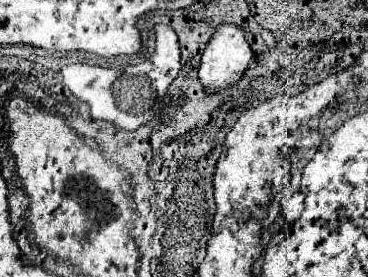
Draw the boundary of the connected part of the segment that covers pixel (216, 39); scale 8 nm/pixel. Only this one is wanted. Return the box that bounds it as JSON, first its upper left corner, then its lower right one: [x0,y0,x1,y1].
[199,25,253,95]

